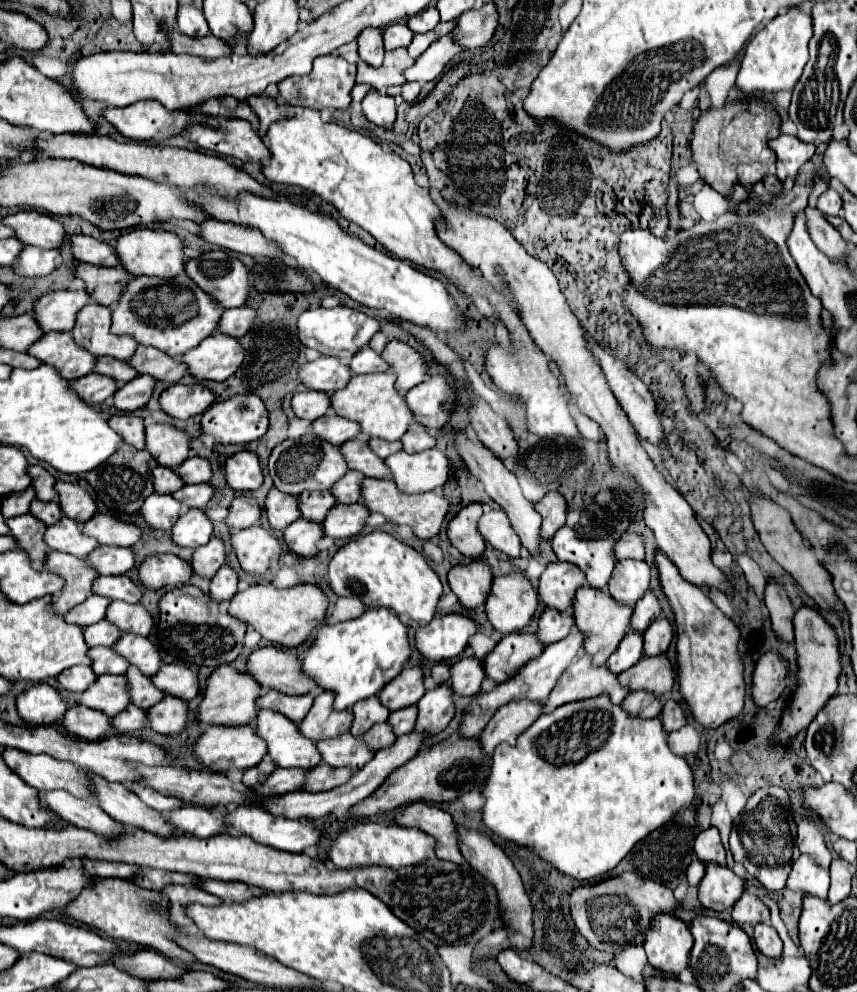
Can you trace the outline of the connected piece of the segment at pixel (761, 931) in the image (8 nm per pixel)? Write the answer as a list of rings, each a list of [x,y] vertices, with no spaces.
[[[757,924],[755,926],[755,944],[757,948],[767,956],[767,958],[779,958],[781,956],[781,948],[783,948],[783,942],[777,934],[777,930],[769,924]]]

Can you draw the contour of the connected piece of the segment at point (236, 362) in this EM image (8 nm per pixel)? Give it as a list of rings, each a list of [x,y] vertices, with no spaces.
[[[215,332],[207,336],[197,348],[185,352],[181,360],[189,366],[189,372],[199,380],[223,382],[233,376],[245,358],[245,348],[233,336]]]

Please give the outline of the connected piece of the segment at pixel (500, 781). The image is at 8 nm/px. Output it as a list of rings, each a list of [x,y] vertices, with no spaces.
[[[599,694],[595,698],[587,698],[587,700],[577,700],[577,702],[569,702],[565,706],[555,708],[549,714],[543,714],[533,726],[529,726],[519,738],[517,744],[511,746],[507,742],[499,744],[493,752],[493,766],[491,766],[491,774],[487,780],[487,786],[483,790],[485,796],[485,806],[483,806],[483,822],[487,824],[489,830],[493,830],[495,834],[499,834],[505,840],[523,844],[523,846],[531,846],[543,860],[551,862],[559,872],[577,878],[577,880],[589,880],[595,876],[601,876],[609,870],[613,870],[627,854],[629,850],[641,842],[645,836],[649,836],[653,830],[663,828],[683,806],[691,806],[691,802],[695,800],[695,776],[691,766],[685,762],[685,758],[677,756],[671,752],[669,744],[667,744],[667,732],[661,724],[661,718],[651,718],[651,720],[643,720],[639,716],[631,716],[627,714],[621,706],[613,704],[609,694]]]

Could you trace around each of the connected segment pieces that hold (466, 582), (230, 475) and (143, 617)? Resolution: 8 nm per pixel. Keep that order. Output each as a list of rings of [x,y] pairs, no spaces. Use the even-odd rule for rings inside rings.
[[[487,562],[457,564],[449,570],[449,586],[465,608],[485,604],[493,584],[493,570]]]
[[[241,450],[229,456],[225,462],[225,474],[227,474],[227,484],[233,490],[251,492],[263,484],[261,462],[257,454],[251,450]]]
[[[111,602],[109,614],[105,616],[109,622],[121,628],[121,632],[133,632],[141,636],[149,636],[155,620],[143,604],[129,602]]]

